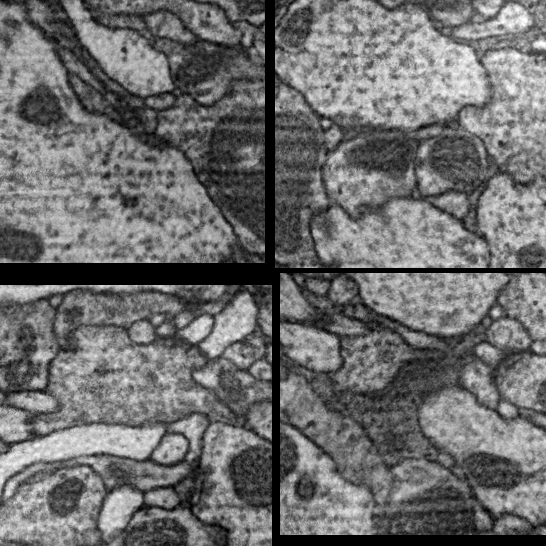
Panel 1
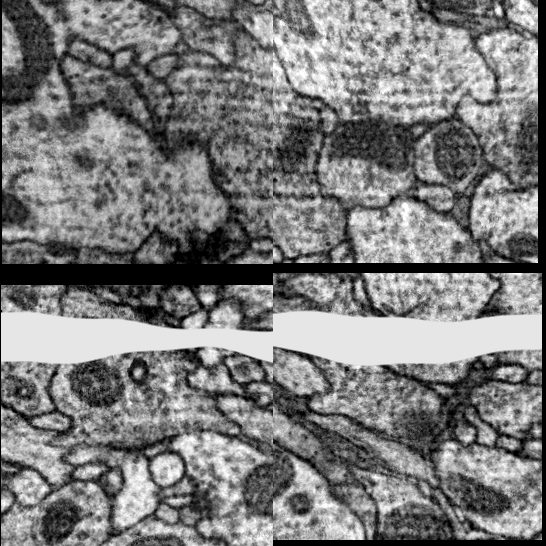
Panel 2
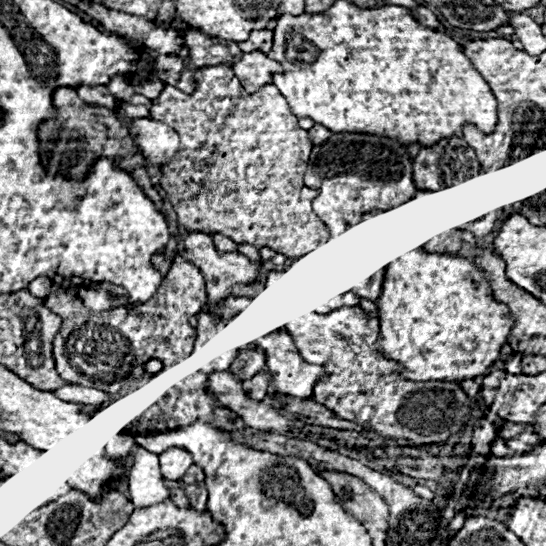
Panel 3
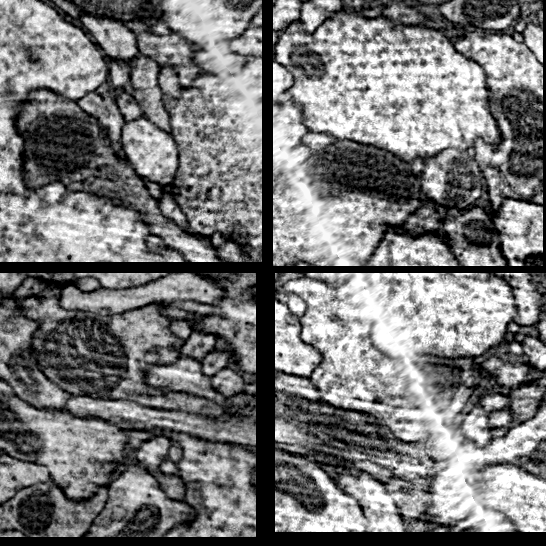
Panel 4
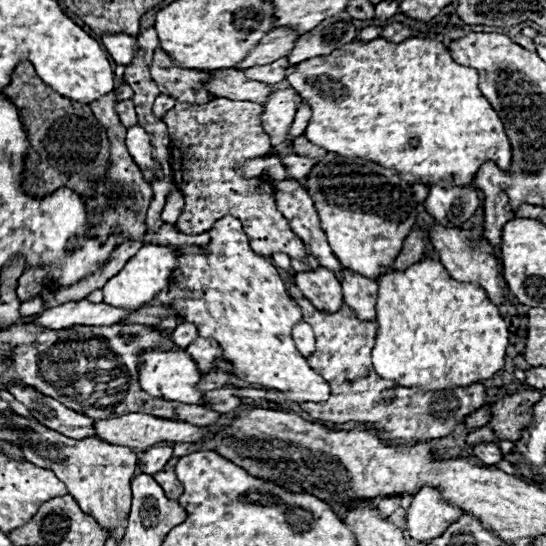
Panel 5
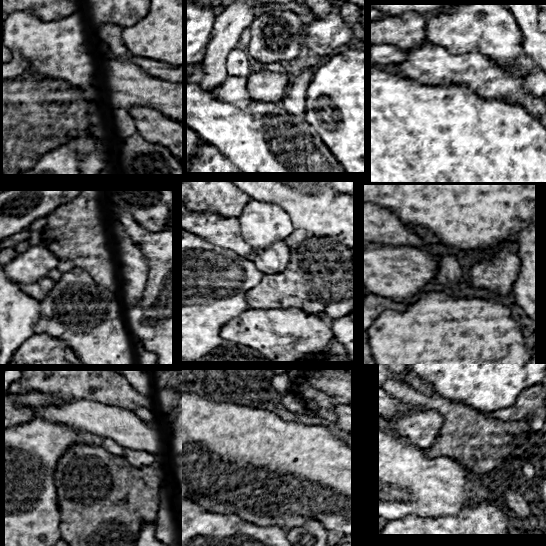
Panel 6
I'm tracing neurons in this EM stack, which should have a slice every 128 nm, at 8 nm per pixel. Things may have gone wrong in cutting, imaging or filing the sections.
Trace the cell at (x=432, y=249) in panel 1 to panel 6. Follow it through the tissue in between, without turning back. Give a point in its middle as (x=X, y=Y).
(x=454, y=354)

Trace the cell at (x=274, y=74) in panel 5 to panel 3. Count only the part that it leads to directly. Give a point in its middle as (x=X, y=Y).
(x=264, y=39)

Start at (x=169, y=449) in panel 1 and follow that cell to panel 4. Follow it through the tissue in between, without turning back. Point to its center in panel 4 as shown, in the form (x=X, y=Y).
(x=152, y=453)

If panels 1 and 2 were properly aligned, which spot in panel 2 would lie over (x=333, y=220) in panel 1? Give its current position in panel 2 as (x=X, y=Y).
(x=334, y=199)

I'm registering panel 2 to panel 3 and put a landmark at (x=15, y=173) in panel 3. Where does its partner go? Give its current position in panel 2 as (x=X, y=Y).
(x=19, y=143)

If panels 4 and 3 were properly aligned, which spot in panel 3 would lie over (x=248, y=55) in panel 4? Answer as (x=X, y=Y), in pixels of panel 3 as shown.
(x=257, y=59)

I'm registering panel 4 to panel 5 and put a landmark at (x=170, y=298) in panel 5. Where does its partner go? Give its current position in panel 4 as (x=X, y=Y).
(x=164, y=291)

